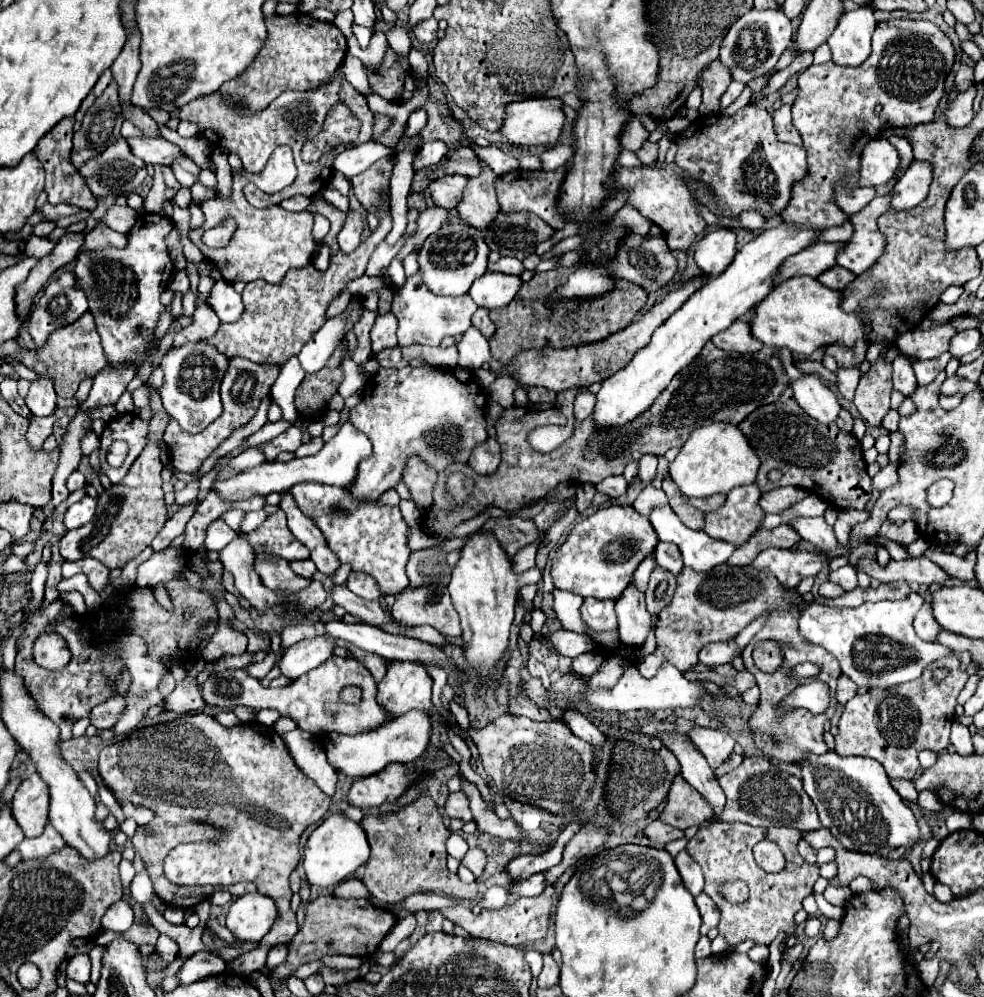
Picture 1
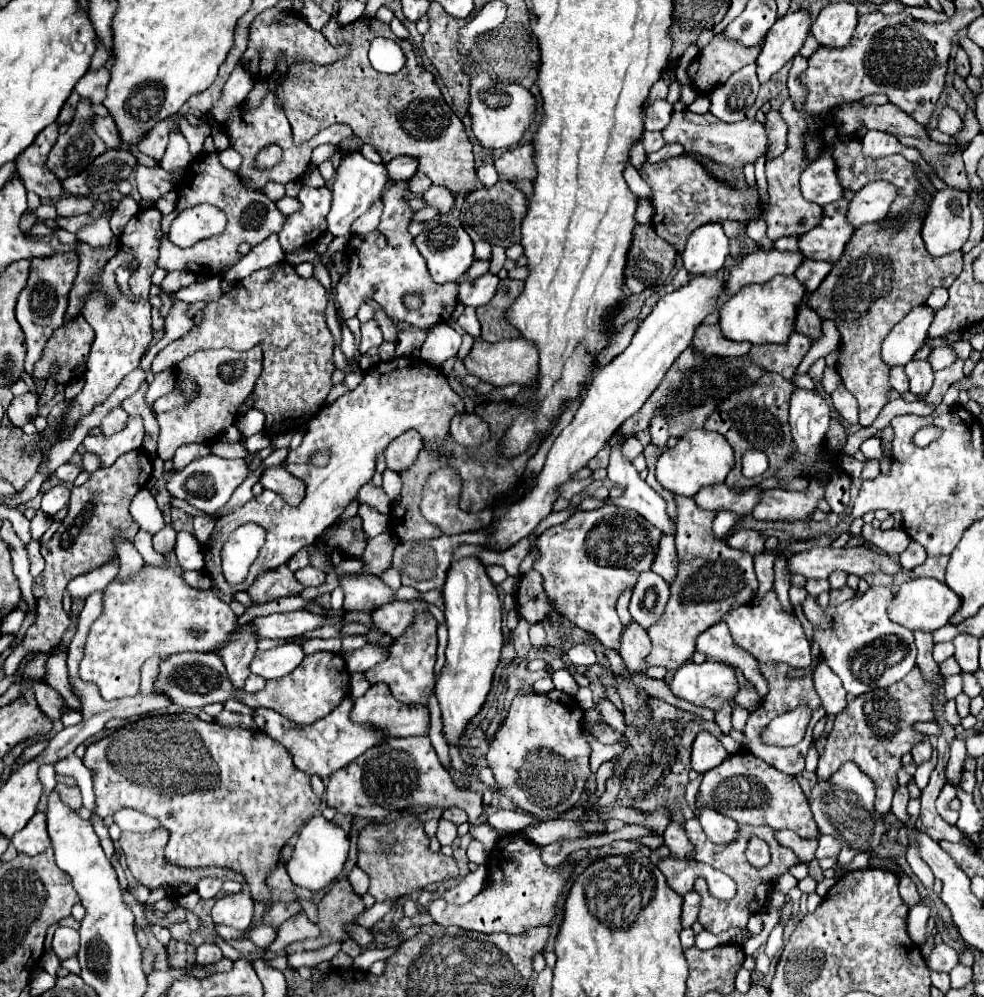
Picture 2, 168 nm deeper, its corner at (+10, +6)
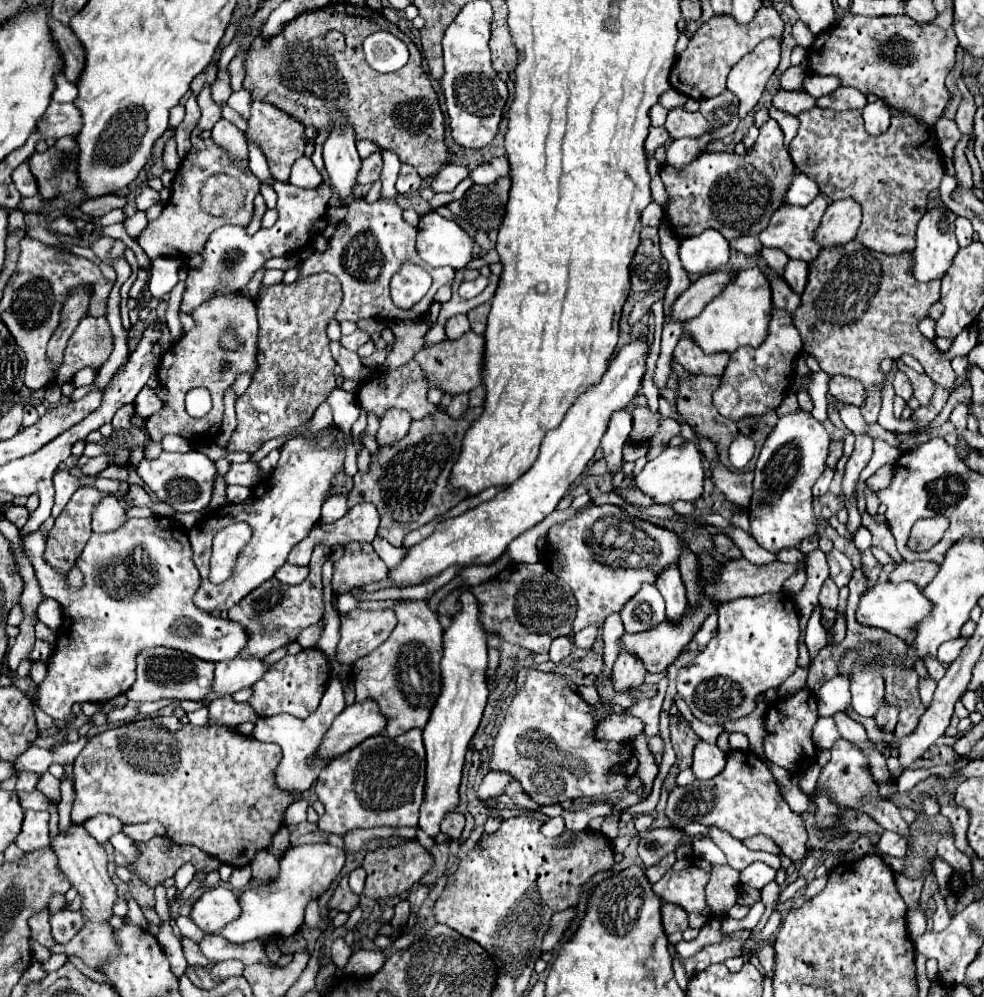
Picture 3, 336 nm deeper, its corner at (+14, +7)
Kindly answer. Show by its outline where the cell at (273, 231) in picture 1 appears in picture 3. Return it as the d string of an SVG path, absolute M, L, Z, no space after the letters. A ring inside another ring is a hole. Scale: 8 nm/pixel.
M192 135L192 149L180 163L172 195L164 205L162 215L148 225L148 229L138 237L138 243L148 253L150 259L156 257L176 257L184 259L190 253L202 253L206 239L212 231L222 225L248 227L254 215L254 197L258 195L260 181L252 173L236 169L226 151L220 149L212 139L200 139Z

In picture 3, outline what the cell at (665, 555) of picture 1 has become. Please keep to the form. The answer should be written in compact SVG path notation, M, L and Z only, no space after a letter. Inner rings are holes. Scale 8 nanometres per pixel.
M670 563L656 579L656 587L666 601L666 617L678 621L686 613L686 589L678 571L678 563Z

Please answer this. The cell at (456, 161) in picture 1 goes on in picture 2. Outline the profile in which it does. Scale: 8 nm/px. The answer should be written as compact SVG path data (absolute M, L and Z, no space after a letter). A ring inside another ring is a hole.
M396 156L394 160L386 162L384 168L390 176L388 180L410 180L410 176L414 176L414 172L418 170L418 160L410 156Z

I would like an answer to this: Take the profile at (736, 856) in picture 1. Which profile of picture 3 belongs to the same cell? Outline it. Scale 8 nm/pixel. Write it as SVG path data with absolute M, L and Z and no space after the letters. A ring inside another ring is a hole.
M712 865L712 879L706 887L706 903L714 917L726 917L740 895L740 871L728 865Z

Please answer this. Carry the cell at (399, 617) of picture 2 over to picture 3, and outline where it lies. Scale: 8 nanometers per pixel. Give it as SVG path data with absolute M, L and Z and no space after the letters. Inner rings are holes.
M354 609L340 617L340 643L338 643L338 659L340 663L354 663L356 659L368 655L378 645L382 645L392 629L394 629L394 611L360 611Z

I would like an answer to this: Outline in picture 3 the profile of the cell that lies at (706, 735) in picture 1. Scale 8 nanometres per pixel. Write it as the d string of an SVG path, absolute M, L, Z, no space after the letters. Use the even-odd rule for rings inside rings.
M698 741L694 747L694 761L692 771L698 779L712 779L716 777L726 765L726 753L716 745L706 741Z

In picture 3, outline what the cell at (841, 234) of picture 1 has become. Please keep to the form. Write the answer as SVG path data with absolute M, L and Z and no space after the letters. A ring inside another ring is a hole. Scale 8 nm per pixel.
M764 247L764 249L762 249L762 257L764 257L764 261L766 261L774 271L778 271L778 273L782 275L782 269L786 267L788 259L786 259L784 255L780 255L780 251L774 251L774 249L770 249L770 247Z

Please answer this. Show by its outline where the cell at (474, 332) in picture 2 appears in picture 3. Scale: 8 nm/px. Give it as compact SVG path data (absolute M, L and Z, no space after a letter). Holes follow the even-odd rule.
M454 315L454 317L450 317L448 319L448 323L446 323L446 335L448 335L448 339L458 339L458 337L462 337L466 331L470 329L470 321L466 319L466 315Z

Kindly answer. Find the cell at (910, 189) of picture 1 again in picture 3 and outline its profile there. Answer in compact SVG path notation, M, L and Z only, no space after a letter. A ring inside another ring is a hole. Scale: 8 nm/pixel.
M852 199L834 201L822 217L822 223L816 231L816 241L822 247L844 245L858 233L860 221L862 221L862 205L858 205L858 201Z

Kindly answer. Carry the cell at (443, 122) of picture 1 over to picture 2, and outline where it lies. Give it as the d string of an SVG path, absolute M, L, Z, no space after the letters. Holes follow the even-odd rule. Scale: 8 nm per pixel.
M336 16L328 20L322 28L324 32L334 32L334 42L350 42L352 52L348 58L334 64L316 66L308 60L296 60L290 64L286 78L282 80L276 96L290 120L294 142L306 142L316 132L340 122L348 124L352 132L366 144L374 146L384 162L396 156L412 156L418 160L418 170L424 172L434 184L448 186L454 196L470 194L480 188L472 144L464 132L460 118L444 102L440 86L434 74L418 64L410 40L400 40L406 54L406 64L394 76L374 72L368 62L368 46L376 36L396 38L388 24L362 16L352 24L342 26Z

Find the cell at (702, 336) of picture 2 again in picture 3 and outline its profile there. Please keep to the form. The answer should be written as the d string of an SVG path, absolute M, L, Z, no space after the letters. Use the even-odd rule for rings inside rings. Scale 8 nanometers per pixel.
M684 335L678 343L678 347L674 349L674 359L678 359L678 363L690 373L696 373L696 375L722 375L724 369L726 369L728 359L730 359L730 353L706 355L690 339L690 335Z

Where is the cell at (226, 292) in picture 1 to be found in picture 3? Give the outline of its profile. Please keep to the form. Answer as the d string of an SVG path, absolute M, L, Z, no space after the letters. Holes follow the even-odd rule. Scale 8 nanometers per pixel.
M158 257L158 259L152 261L152 265L154 265L154 269L150 273L148 291L152 293L153 299L140 311L140 320L145 320L148 313L160 303L160 299L164 299L166 295L170 295L172 289L176 287L176 283L178 283L178 267L180 267L180 261L170 259L170 257Z

